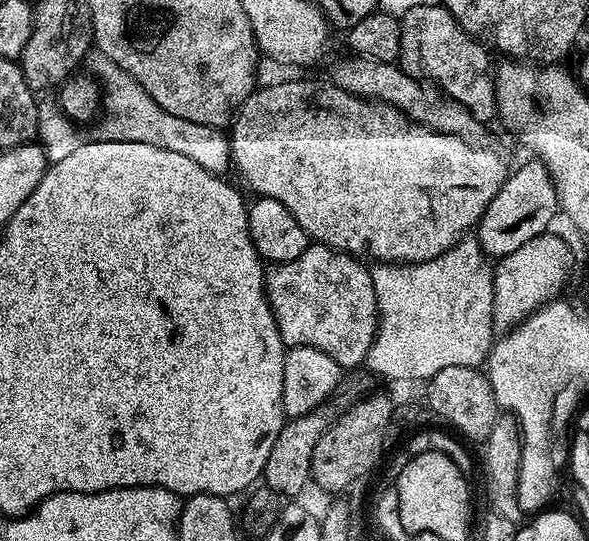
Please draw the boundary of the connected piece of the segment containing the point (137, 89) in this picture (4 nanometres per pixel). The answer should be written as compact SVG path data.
M93 53L91 62L91 73L98 79L106 106L108 102L108 111L105 112L104 119L91 127L93 139L101 142L154 144L154 148L166 148L166 152L178 152L181 156L195 160L201 168L206 168L206 172L211 174L224 176L229 173L232 153L228 134L223 129L206 124L194 124L190 120L182 120L182 116L174 116L174 112L166 112L166 108L162 108L158 100L147 94L142 84L134 80L134 76L130 76L122 67L114 64L114 60L110 60L105 54Z

